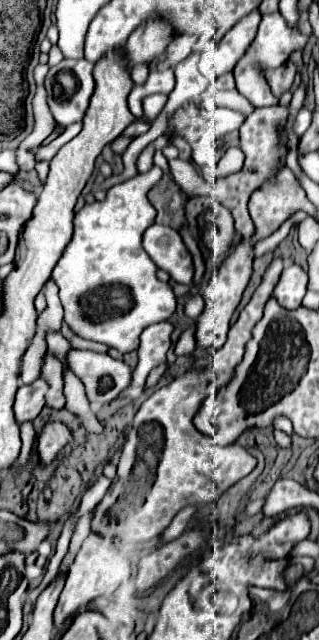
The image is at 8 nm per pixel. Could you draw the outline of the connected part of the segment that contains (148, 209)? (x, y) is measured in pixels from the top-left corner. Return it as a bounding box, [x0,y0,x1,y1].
[50,164,176,354]

